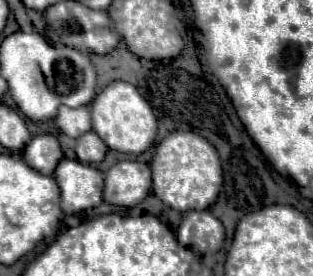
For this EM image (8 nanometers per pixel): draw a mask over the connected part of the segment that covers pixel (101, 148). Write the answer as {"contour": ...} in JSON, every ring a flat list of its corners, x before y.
{"contour":[[87,132,87,134,83,134,83,136,77,140,75,152,77,152,77,158,79,158,81,162,95,164,95,162,101,162,101,160,105,158,107,146,103,144,103,140,101,140,95,132]]}

